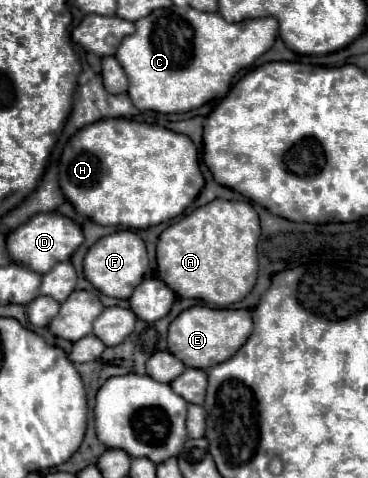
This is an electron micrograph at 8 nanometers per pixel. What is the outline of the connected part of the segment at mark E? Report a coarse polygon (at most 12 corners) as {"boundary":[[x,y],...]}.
{"boundary":[[195,305],[169,325],[185,367],[207,371],[249,339],[249,309]]}

